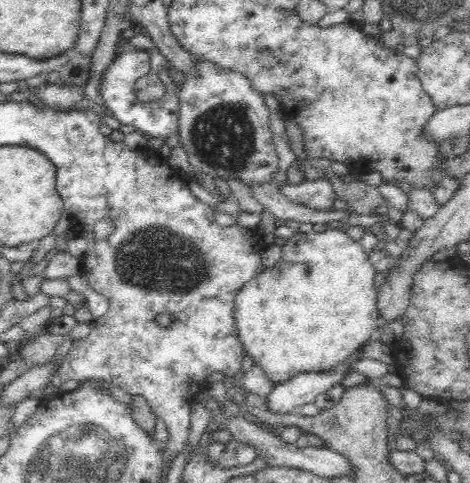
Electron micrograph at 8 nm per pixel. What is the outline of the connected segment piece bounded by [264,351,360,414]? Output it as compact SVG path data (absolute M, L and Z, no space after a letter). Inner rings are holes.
M359 351L332 369L302 372L289 380L276 383L272 392L264 396L268 411L278 414L298 412L304 404L314 402L318 394L325 393L339 384L349 373L348 367L356 363L358 358L360 358Z

